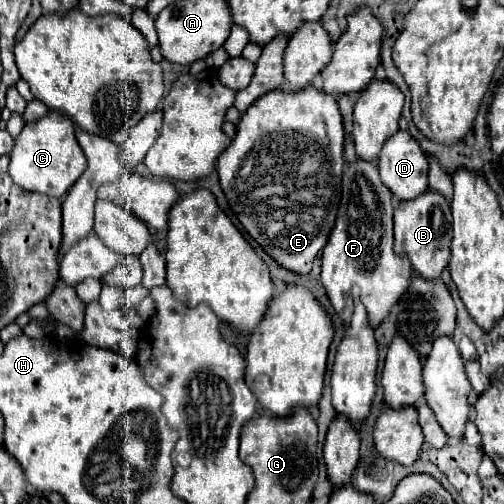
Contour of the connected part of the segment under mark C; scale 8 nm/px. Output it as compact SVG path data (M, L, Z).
M49 111L45 117L27 123L15 139L9 161L9 175L19 187L27 191L37 191L49 197L63 199L71 185L83 175L85 167L87 159L77 143L73 119L65 113Z

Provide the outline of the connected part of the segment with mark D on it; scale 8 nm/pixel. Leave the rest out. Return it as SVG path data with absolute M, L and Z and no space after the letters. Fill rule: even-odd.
M397 131L395 135L391 135L391 139L387 139L387 143L383 143L383 149L379 153L379 177L381 181L387 185L387 189L401 201L409 201L415 199L417 195L421 195L423 191L427 191L427 169L429 169L429 159L427 155L423 155L419 143L411 137L409 131Z

